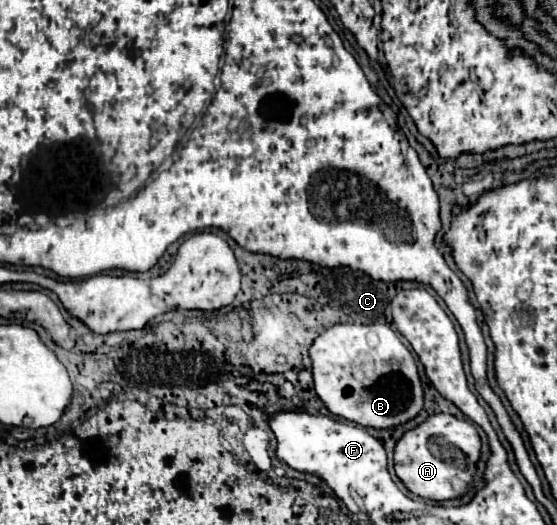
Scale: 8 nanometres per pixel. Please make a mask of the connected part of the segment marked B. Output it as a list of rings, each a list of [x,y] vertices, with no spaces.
[[[337,323],[311,345],[315,393],[329,413],[363,427],[387,429],[413,419],[423,407],[423,389],[409,349],[387,325]]]

